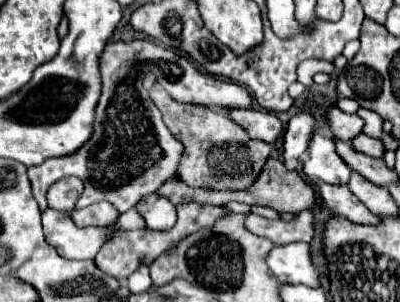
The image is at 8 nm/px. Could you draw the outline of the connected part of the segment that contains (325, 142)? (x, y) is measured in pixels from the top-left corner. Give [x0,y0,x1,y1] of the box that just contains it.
[304,132,350,184]

